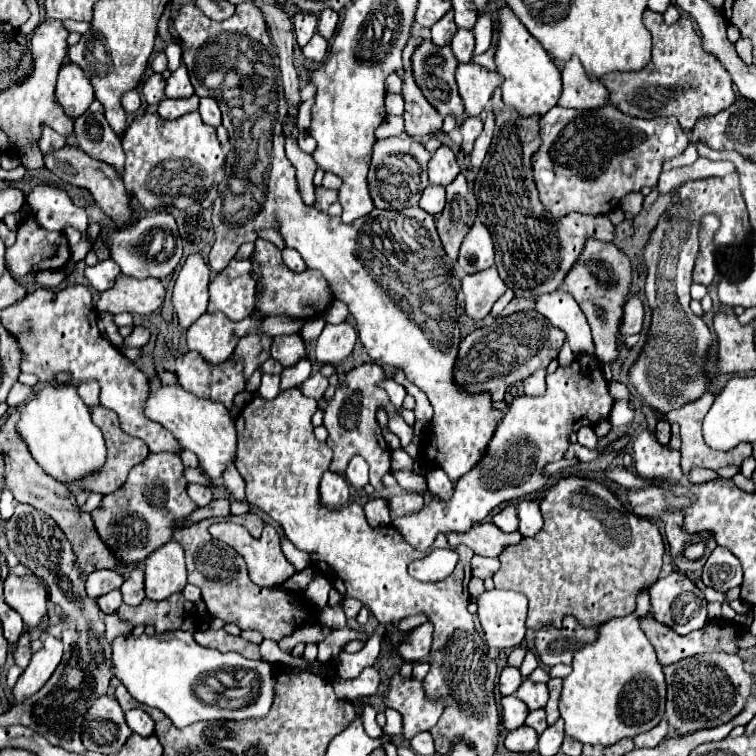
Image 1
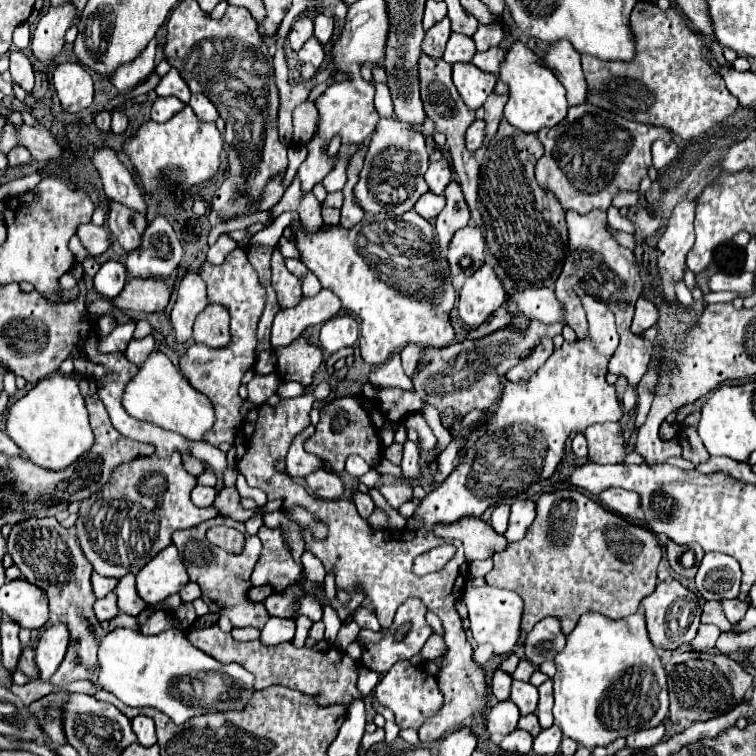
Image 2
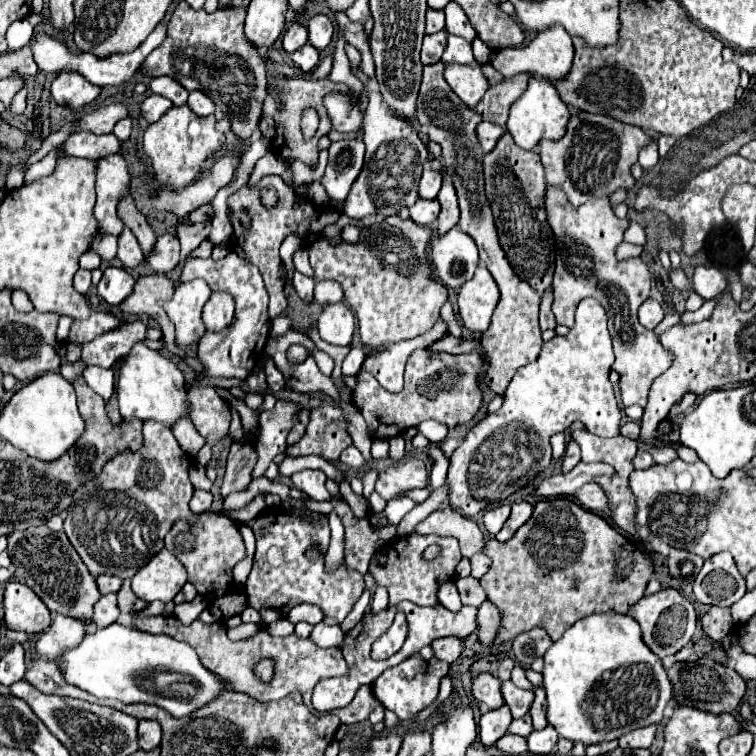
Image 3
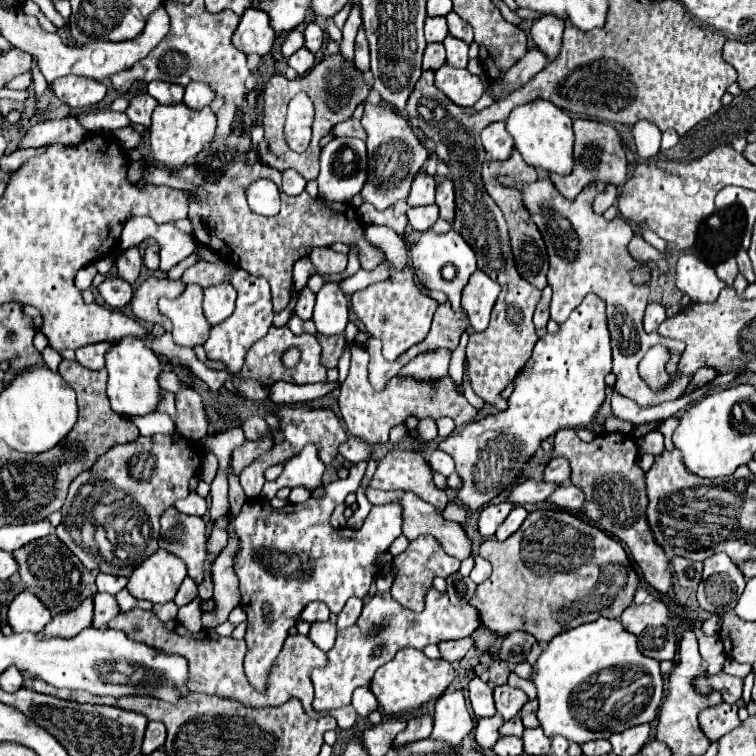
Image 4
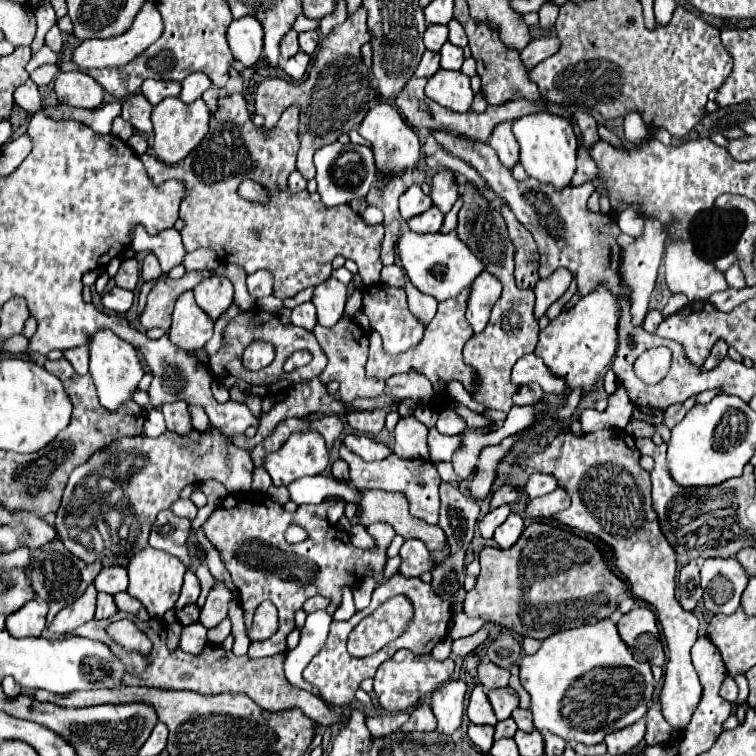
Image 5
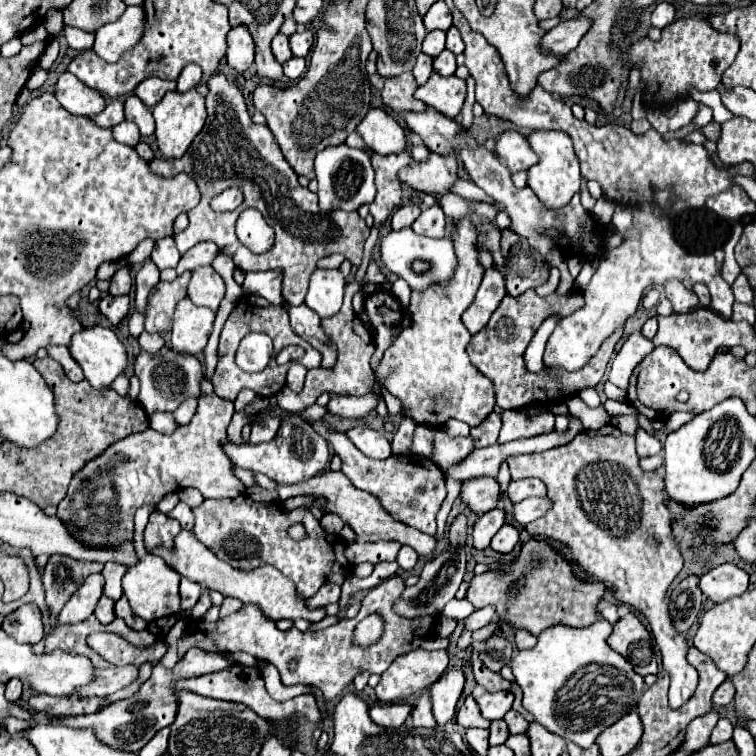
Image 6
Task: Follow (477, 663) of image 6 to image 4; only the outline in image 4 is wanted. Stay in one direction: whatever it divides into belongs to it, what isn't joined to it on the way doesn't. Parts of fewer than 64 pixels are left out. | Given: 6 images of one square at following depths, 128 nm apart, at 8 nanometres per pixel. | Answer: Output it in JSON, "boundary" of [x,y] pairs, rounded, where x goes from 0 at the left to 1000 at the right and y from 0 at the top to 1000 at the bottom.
{"boundary":[[[656,873],[656,876],[651,876],[651,881],[646,884],[646,889],[648,889],[648,902],[651,902],[653,907],[659,907],[659,905],[669,905],[672,892],[675,892],[672,878],[667,878],[667,873]]]}

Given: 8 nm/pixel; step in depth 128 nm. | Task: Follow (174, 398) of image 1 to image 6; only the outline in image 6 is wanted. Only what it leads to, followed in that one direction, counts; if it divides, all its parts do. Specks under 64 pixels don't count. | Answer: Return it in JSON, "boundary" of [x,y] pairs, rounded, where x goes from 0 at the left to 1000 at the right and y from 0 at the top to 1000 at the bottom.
{"boundary":[[[122,431],[98,442],[93,466],[127,516],[146,516],[148,505],[164,495],[169,484],[167,458],[151,437],[135,431]]]}

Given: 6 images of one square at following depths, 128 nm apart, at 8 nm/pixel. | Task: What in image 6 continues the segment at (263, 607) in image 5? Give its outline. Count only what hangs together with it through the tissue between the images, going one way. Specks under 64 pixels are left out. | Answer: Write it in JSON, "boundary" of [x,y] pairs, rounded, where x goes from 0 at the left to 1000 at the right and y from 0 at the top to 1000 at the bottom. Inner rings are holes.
{"boundary":[[[519,762],[513,767],[508,767],[505,772],[500,772],[497,778],[492,778],[484,791],[479,794],[479,804],[474,810],[471,817],[452,817],[447,825],[421,833],[421,836],[397,836],[394,831],[384,831],[384,833],[368,833],[365,823],[354,815],[349,815],[349,810],[344,810],[344,804],[339,804],[339,799],[323,799],[312,812],[299,815],[296,820],[288,820],[283,825],[278,823],[267,823],[262,820],[257,833],[254,825],[246,831],[243,841],[235,849],[235,865],[241,868],[251,854],[262,854],[272,862],[315,862],[323,860],[336,870],[347,870],[354,873],[357,878],[362,878],[373,894],[373,902],[378,907],[389,907],[389,905],[413,905],[421,907],[429,915],[431,926],[442,926],[450,918],[455,918],[460,913],[460,907],[468,902],[468,897],[476,889],[489,889],[489,892],[505,892],[524,868],[553,860],[558,841],[553,841],[553,831],[558,825],[558,817],[550,815],[545,820],[526,815],[521,810],[521,799],[524,794],[529,794],[532,783],[537,780],[534,765],[532,762]],[[492,810],[503,810],[511,820],[511,833],[508,841],[492,852],[489,857],[476,857],[466,852],[466,833],[471,831],[474,820],[484,817]],[[392,870],[394,873],[394,884],[392,886],[381,886],[381,873]]]}

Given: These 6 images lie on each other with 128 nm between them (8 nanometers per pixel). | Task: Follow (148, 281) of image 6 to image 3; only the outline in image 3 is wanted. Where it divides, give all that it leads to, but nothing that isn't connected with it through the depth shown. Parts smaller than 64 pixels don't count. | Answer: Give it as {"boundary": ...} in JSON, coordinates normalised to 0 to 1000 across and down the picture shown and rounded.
{"boundary":[[[175,257],[164,259],[156,267],[156,286],[177,307],[177,312],[183,315],[190,336],[196,336],[198,328],[201,328],[201,323],[204,323],[204,317],[206,317],[206,312],[204,312],[204,304],[198,302],[198,296],[193,294],[193,286],[183,278]]]}

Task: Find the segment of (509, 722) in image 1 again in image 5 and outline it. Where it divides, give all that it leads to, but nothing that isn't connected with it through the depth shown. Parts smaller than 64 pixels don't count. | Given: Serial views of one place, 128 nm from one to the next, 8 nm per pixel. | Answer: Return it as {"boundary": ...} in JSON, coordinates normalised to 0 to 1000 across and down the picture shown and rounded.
{"boundary":[[[622,958],[619,974],[622,974],[622,979],[624,979],[640,997],[646,997],[648,989],[651,989],[651,984],[653,984],[653,960],[646,960],[646,958],[640,958],[640,960]]]}

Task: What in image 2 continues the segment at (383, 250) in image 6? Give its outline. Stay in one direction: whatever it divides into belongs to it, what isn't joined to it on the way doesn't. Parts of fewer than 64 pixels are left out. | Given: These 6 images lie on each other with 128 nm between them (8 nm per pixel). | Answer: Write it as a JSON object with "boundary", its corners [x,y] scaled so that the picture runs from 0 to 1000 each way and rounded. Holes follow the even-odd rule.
{"boundary":[[[630,299],[611,302],[598,315],[590,339],[595,347],[598,365],[603,365],[608,360],[627,362],[643,347],[643,317],[640,317],[638,307]],[[614,341],[622,344],[622,349],[616,354],[611,354],[611,349],[608,349]]]}

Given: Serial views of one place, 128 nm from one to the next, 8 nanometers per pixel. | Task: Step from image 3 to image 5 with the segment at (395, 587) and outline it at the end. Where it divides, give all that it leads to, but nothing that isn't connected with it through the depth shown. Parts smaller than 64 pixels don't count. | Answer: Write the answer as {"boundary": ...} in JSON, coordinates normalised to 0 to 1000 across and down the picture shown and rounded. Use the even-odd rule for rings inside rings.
{"boundary":[[[537,714],[532,728],[532,749],[529,749],[529,759],[540,762],[540,765],[553,765],[561,757],[571,757],[577,751],[577,743],[571,738],[571,730],[563,725],[563,720],[558,720],[558,714]],[[529,786],[508,796],[497,810],[481,817],[460,844],[460,862],[466,868],[487,868],[524,847],[545,823],[548,802],[540,788]]]}

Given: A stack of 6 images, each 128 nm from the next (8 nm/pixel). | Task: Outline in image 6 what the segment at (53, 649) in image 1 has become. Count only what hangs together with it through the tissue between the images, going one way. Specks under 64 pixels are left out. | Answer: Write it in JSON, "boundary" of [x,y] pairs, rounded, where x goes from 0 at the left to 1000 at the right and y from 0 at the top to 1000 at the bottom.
{"boundary":[[[122,759],[111,767],[111,772],[101,780],[101,786],[87,796],[87,802],[77,812],[77,825],[106,825],[116,815],[124,812],[127,796],[135,788],[138,765],[135,759]]]}

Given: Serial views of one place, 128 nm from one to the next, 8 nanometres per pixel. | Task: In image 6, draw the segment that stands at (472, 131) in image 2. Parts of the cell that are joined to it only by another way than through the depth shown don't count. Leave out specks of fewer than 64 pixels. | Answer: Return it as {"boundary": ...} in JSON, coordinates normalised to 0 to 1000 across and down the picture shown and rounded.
{"boundary":[[[667,172],[656,183],[653,201],[672,220],[672,225],[677,230],[696,225],[696,222],[701,222],[704,217],[712,214],[712,206],[704,201],[696,183],[690,177],[685,177],[683,172]]]}

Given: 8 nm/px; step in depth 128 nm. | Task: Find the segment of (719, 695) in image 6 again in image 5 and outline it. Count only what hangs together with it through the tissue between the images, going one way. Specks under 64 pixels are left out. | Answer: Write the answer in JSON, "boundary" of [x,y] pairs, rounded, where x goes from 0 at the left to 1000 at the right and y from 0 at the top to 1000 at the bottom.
{"boundary":[[[963,894],[963,897],[958,899],[958,905],[955,905],[955,910],[952,910],[952,921],[955,921],[958,926],[974,931],[974,926],[976,926],[976,907],[974,907],[971,897]]]}

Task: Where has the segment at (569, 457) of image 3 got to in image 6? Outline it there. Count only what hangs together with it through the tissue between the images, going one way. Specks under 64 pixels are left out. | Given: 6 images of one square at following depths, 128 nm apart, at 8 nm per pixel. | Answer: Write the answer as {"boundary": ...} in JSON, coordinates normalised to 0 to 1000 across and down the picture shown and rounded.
{"boundary":[[[693,632],[685,638],[675,638],[672,656],[677,664],[690,664],[693,659],[701,659],[701,656],[722,656],[722,646],[720,646],[720,638],[709,632]]]}

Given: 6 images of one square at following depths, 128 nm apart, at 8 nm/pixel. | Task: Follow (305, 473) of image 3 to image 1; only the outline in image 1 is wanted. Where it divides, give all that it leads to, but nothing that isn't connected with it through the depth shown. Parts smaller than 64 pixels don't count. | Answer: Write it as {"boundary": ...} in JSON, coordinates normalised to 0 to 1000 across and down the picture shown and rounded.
{"boundary":[[[431,624],[423,635],[423,667],[431,672],[455,672],[463,661],[463,646],[455,630]]]}

